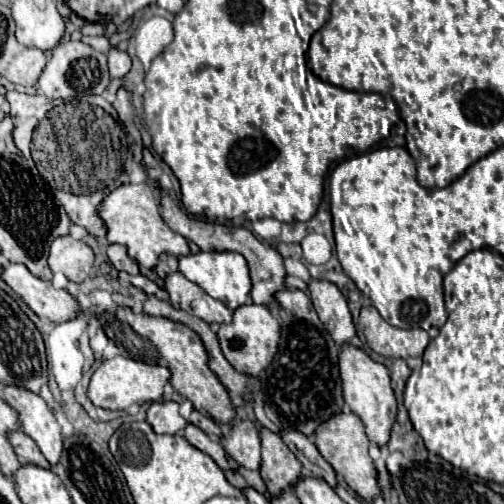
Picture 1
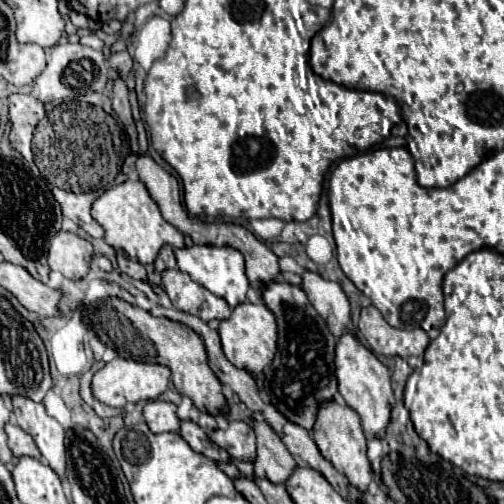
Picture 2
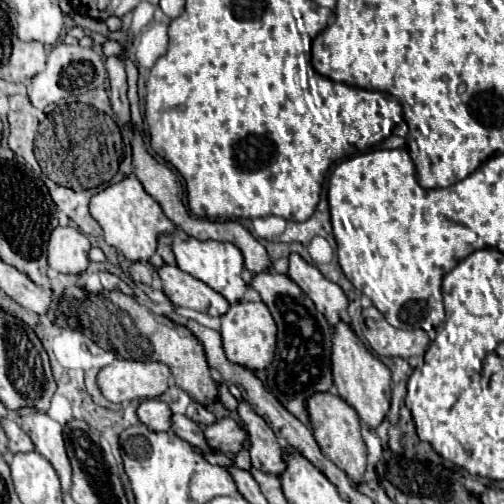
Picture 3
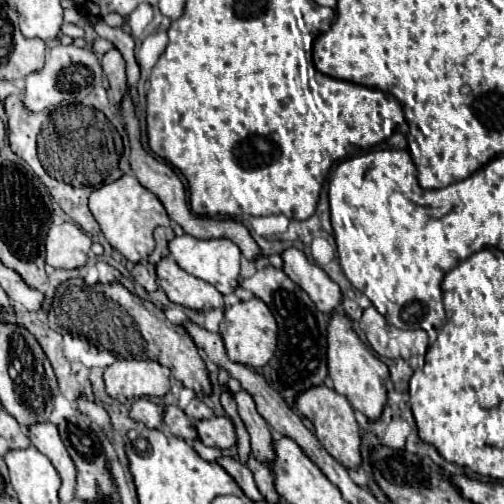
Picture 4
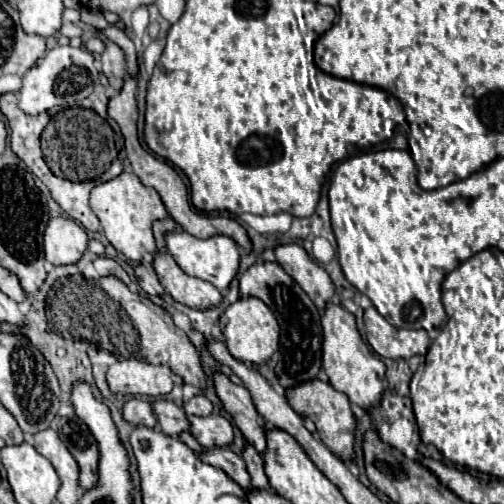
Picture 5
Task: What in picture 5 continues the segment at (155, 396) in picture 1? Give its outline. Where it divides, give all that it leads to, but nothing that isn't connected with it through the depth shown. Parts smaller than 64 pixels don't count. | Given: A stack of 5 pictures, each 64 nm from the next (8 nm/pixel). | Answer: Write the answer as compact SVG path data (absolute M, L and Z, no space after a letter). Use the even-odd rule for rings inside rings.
M118 360L106 372L110 392L122 396L146 394L164 396L172 390L172 370L168 366L154 366L144 360Z

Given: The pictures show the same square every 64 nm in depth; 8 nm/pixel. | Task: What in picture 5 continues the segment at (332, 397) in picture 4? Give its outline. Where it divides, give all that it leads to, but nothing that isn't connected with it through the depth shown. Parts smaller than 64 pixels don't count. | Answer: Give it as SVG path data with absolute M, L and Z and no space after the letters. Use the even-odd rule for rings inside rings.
M310 380L306 384L300 384L292 390L286 392L286 398L290 402L290 406L300 414L300 416L308 416L318 430L320 440L340 458L340 460L354 460L354 434L356 434L356 418L350 410L350 402L348 396L334 390L328 382L322 380Z

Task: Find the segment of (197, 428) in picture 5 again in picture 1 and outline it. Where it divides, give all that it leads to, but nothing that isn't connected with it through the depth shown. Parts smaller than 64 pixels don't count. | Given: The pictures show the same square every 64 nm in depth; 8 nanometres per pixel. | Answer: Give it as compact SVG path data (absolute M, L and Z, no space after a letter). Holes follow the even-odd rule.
M238 420L232 424L228 438L222 438L224 450L244 468L260 468L260 430L250 420Z

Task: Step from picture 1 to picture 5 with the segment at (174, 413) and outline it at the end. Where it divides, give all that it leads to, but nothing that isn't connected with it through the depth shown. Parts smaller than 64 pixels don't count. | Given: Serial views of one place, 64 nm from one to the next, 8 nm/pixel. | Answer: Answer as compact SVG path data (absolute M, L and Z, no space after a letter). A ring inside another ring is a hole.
M132 398L124 404L124 418L132 424L144 424L148 428L158 426L158 418L154 414L152 404L148 400L140 400L140 398Z

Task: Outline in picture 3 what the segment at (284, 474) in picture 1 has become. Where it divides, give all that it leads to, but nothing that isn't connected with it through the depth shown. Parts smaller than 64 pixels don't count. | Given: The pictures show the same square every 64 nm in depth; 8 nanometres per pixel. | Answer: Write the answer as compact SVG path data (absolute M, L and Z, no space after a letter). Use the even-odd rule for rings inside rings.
M248 402L238 404L238 414L240 414L240 418L246 424L246 430L250 434L252 466L256 470L260 470L260 472L280 476L284 472L284 468L286 468L286 460L284 460L284 448L280 446L280 442L276 442L274 432L248 406Z

